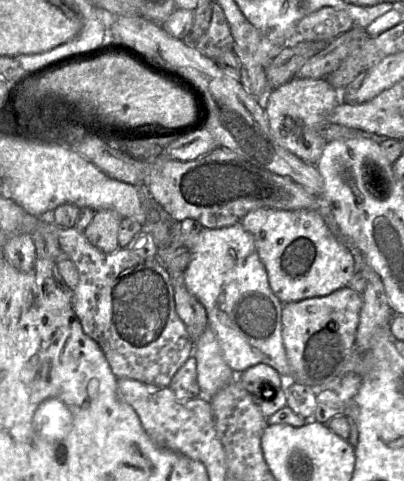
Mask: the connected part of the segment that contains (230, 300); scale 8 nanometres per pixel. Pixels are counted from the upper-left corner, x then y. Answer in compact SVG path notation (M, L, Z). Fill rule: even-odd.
M238 222L223 228L202 228L193 236L182 233L178 242L187 245L192 253L184 275L186 287L204 306L208 326L215 332L223 358L233 373L265 364L290 380L291 367L282 339L283 303L270 288L252 234Z

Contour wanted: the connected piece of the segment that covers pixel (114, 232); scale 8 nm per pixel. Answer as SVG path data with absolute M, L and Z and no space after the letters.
M112 209L95 211L91 222L83 230L88 241L105 253L115 251L118 245L118 231L122 217Z

